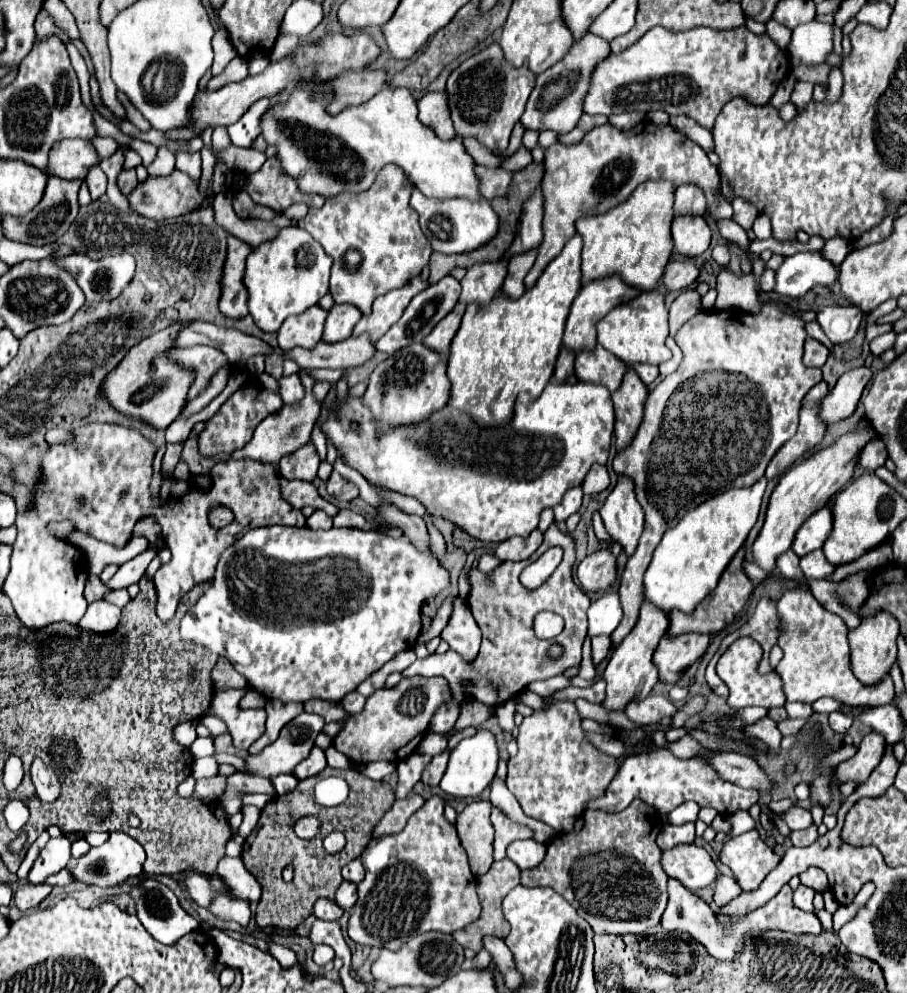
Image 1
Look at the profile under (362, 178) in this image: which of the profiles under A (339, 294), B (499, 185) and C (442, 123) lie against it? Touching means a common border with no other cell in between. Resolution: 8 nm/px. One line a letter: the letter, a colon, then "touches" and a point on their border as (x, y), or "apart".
A: touches (376, 179)
B: touches (480, 181)
C: touches (430, 127)

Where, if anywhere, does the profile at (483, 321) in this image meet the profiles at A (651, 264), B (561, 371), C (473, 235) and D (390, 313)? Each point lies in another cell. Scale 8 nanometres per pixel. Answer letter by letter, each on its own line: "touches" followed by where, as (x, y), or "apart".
A: touches (581, 257)
B: touches (554, 363)
C: apart
D: apart

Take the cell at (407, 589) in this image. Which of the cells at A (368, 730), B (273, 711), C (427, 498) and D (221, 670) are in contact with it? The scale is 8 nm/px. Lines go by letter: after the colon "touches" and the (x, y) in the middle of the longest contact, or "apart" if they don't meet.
A: touches (323, 699)
B: touches (285, 701)
C: apart
D: touches (234, 667)

